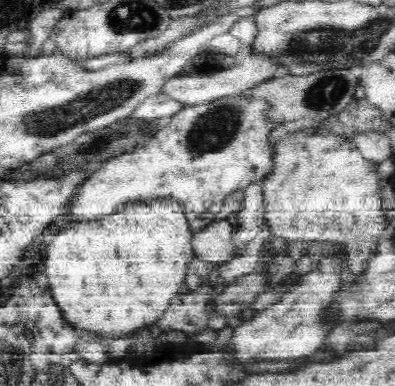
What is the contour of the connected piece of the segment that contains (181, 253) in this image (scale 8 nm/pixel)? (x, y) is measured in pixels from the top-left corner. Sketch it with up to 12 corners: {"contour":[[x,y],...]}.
{"contour":[[181,199],[69,218],[45,273],[68,322],[123,338],[185,291]]}

